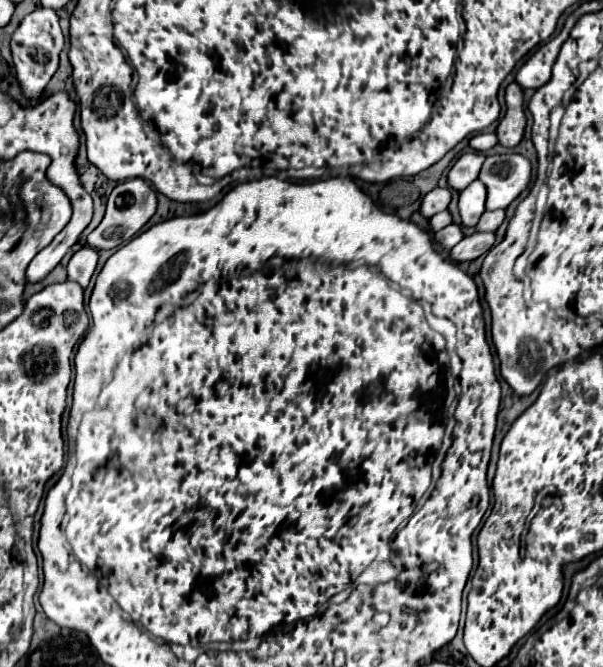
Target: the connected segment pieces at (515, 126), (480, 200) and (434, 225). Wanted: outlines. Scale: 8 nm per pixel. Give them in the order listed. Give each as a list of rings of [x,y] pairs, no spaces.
[[[509,83],[505,89],[505,117],[497,125],[497,139],[503,147],[515,147],[525,131],[525,113],[523,113],[523,89],[517,83]]]
[[[473,181],[471,185],[467,185],[459,193],[457,207],[459,207],[459,213],[461,213],[465,227],[477,225],[481,213],[485,211],[485,197],[487,197],[487,191],[485,191],[485,185],[481,181]]]
[[[441,211],[441,213],[433,215],[429,219],[429,223],[431,223],[431,231],[439,231],[451,223],[451,215],[449,215],[449,211]]]

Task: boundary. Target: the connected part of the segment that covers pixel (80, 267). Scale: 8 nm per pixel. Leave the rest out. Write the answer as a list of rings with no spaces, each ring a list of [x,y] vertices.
[[[83,247],[79,249],[69,265],[67,265],[67,271],[69,271],[69,281],[75,281],[79,283],[83,289],[89,285],[93,273],[95,273],[95,267],[97,267],[97,251],[93,247]]]

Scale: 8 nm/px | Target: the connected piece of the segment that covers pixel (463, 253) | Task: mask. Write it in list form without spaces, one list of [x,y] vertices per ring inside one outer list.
[[[473,233],[465,239],[461,239],[461,243],[457,243],[451,249],[451,259],[453,261],[473,261],[479,255],[487,253],[495,243],[495,233]]]

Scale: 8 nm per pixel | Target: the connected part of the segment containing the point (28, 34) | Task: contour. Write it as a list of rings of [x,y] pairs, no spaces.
[[[45,7],[35,9],[19,23],[19,27],[11,37],[11,53],[13,53],[13,63],[17,71],[17,83],[21,87],[23,97],[27,97],[29,101],[35,101],[43,95],[45,87],[49,85],[51,77],[59,67],[59,53],[63,45],[65,41],[59,27],[59,17],[53,9],[45,9]]]

